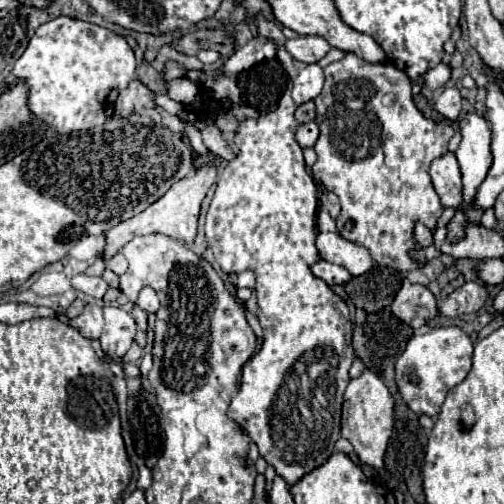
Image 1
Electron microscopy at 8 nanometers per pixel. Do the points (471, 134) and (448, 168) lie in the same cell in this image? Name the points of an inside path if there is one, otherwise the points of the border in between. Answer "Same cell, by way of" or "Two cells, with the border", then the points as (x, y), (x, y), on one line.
Two cells, with the border (455, 153), (461, 170), (463, 184), (463, 202), (462, 204), (460, 204), (460, 207)

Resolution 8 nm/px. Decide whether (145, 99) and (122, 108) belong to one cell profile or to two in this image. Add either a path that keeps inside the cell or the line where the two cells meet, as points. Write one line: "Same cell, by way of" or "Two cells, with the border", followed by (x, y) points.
Same cell, by way of (128, 102)

